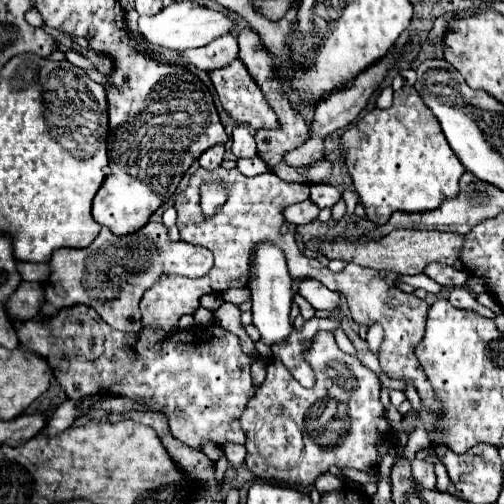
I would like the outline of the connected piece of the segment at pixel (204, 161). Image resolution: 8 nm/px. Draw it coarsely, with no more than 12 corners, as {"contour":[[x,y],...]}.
{"contour":[[221,144],[207,148],[199,164],[207,170],[223,162],[225,148]]}

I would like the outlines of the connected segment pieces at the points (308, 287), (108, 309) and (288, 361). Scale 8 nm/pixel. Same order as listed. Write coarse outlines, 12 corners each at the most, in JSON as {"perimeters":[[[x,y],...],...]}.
{"perimeters":[[[307,278],[299,294],[315,310],[335,310],[341,294]],[[163,222],[59,248],[43,316],[87,304],[137,334],[163,274],[205,276],[207,248]],[[329,318],[305,320],[287,342],[274,346],[280,359],[305,388],[315,386],[307,362],[313,338],[333,330]]]}

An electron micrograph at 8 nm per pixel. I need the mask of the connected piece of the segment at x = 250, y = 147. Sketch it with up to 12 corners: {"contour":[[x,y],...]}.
{"contour":[[249,128],[233,130],[231,152],[237,158],[255,158],[257,142]]}

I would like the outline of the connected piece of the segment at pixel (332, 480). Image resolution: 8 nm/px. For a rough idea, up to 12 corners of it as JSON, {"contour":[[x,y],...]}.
{"contour":[[333,474],[319,476],[315,488],[319,494],[339,490],[341,480]]}

